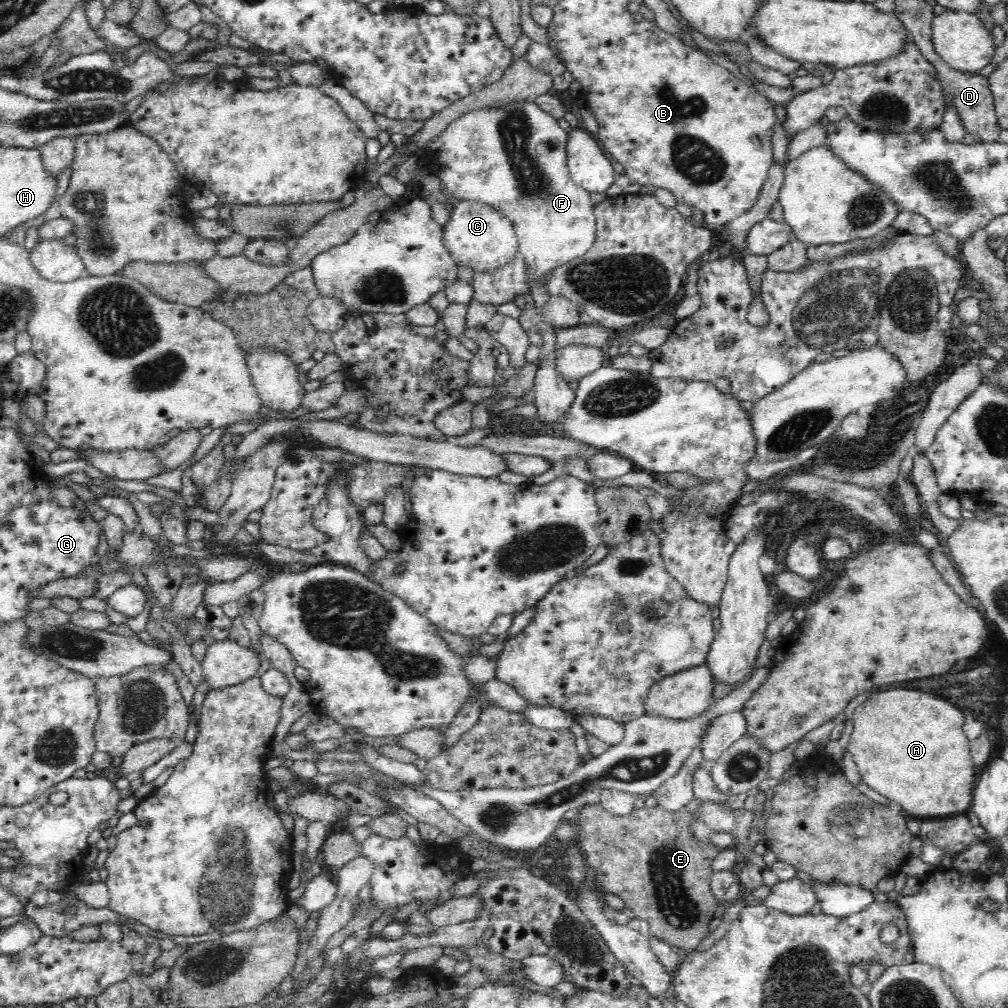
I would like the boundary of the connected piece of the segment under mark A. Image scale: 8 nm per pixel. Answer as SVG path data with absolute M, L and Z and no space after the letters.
M894 688L888 692L872 692L868 700L854 710L852 721L847 748L852 753L861 782L888 800L898 802L905 816L919 820L948 817L971 806L974 770L968 754L968 738L962 732L964 716L954 704L934 698L928 692Z

